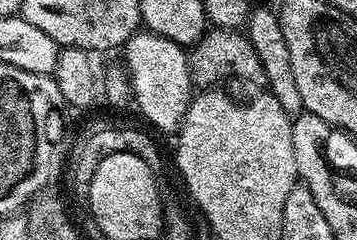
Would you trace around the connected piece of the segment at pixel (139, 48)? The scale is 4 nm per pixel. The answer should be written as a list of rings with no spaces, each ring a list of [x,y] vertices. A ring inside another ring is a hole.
[[[148,30],[138,31],[125,43],[124,67],[127,69],[131,100],[137,103],[141,116],[161,132],[176,133],[185,121],[189,101],[195,89],[189,77],[189,58],[182,45]]]

